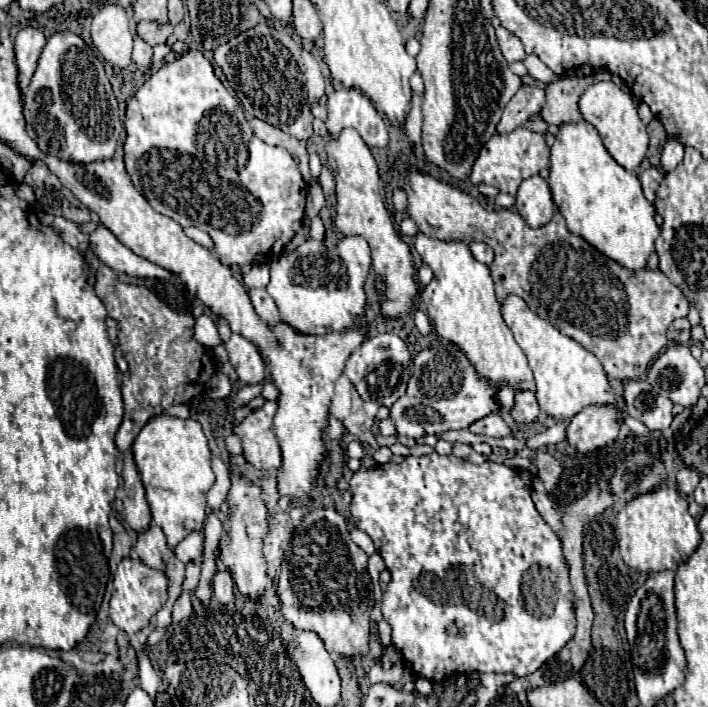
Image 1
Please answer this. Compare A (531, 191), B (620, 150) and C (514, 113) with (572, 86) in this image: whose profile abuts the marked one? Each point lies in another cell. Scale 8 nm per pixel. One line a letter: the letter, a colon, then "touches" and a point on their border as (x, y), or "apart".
A: apart
B: touches (591, 85)
C: touches (540, 109)

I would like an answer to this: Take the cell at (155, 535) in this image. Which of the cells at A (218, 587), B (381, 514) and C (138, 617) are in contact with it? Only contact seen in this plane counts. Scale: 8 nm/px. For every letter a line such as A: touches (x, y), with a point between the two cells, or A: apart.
A: apart
B: apart
C: touches (148, 565)

